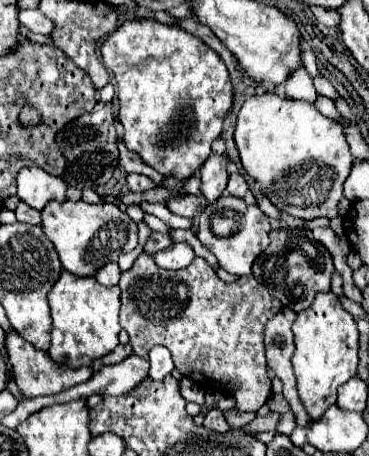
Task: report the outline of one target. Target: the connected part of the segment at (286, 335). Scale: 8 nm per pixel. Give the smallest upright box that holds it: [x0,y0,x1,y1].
[263,308,311,428]

